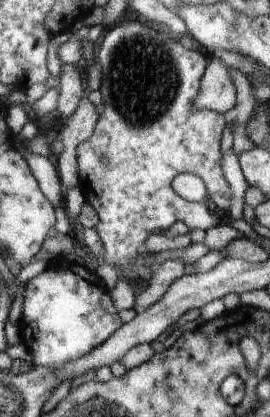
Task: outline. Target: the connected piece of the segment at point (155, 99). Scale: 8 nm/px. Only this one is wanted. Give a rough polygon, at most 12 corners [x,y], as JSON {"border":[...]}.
{"border":[[123,21],[77,148],[106,264],[190,218],[199,176],[229,209],[224,114],[194,106],[208,53]]}

